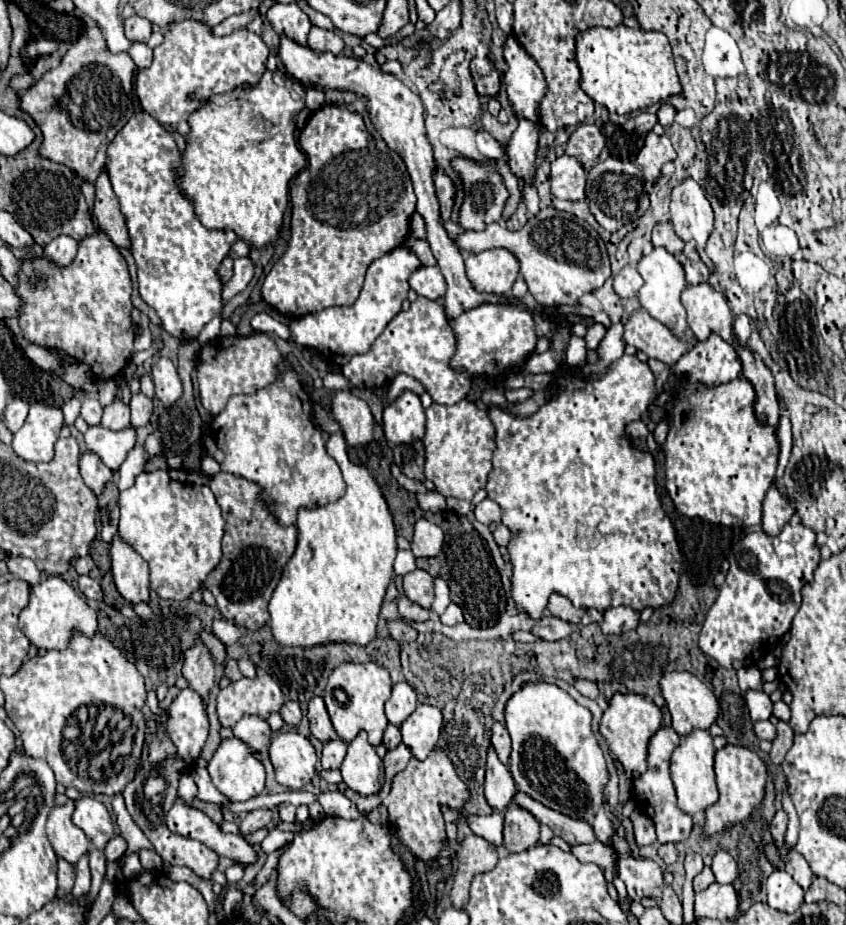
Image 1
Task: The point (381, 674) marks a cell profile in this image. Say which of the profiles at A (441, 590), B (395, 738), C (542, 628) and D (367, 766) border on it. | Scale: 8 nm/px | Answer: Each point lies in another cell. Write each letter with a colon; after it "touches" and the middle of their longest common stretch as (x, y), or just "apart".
A: apart
B: touches (383, 732)
C: apart
D: touches (367, 738)

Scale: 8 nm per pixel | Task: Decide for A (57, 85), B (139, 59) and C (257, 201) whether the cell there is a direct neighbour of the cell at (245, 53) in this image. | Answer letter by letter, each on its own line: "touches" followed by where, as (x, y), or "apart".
A: touches (133, 88)
B: touches (151, 62)
C: touches (219, 94)

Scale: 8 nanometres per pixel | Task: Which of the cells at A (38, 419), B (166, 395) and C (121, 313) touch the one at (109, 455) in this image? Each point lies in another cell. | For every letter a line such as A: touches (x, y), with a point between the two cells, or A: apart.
A: apart
B: apart
C: apart

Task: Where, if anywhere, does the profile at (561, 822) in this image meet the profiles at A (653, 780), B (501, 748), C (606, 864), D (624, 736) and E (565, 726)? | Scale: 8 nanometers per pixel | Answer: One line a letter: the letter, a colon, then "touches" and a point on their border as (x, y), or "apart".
A: apart
B: apart
C: touches (585, 843)
D: apart
E: touches (553, 808)

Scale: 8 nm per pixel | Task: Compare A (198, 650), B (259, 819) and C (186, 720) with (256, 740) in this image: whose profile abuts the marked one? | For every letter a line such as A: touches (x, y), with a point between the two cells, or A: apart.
A: apart
B: apart
C: apart

